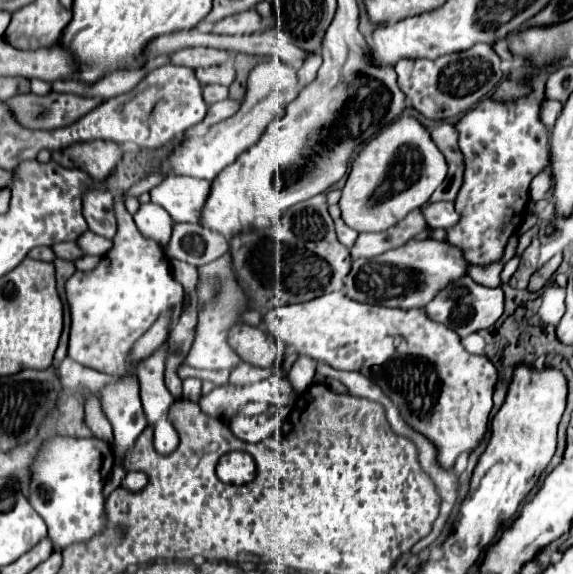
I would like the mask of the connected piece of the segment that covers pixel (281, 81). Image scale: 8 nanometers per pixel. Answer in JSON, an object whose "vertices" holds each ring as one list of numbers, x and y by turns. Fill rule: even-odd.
{"vertices":[[278,57,256,65,248,79,248,91,240,111,212,125,204,137,190,137,188,141,184,141,184,145,174,149,174,153,166,159,166,165,170,165,170,175,190,175,212,181,218,175,218,171,230,165,242,151,246,151,246,147,254,145,260,139,262,131,268,127,272,119,284,115,286,105,294,101,298,93,298,75,294,67,288,67]]}

